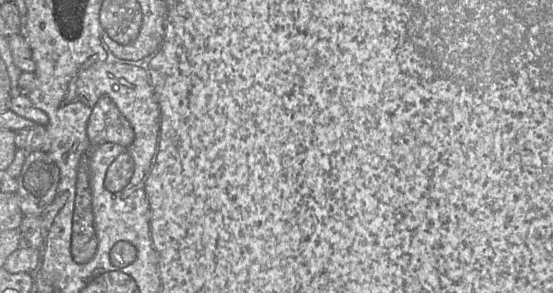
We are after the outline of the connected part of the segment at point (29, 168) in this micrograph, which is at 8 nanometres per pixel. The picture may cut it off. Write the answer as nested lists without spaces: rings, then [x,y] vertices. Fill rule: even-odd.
[[[28,151],[16,195],[24,216],[41,216],[53,202],[60,180],[57,164],[45,151]]]

